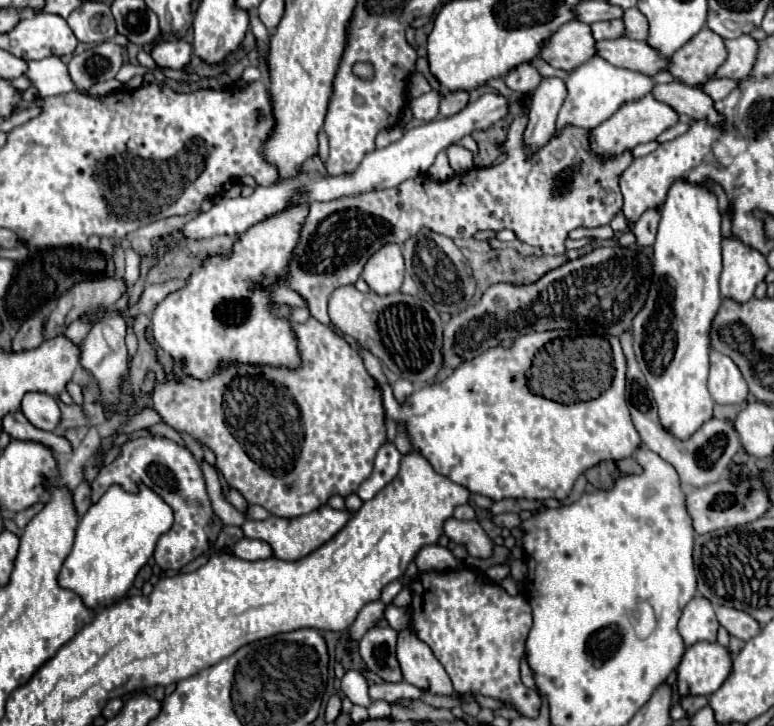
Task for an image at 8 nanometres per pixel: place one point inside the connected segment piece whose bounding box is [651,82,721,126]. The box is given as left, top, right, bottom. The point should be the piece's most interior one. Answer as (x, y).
(694, 102)

